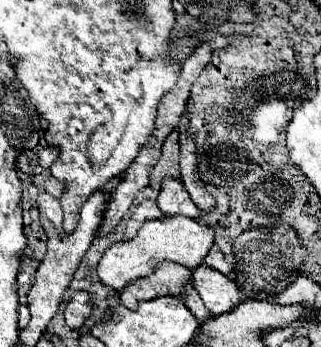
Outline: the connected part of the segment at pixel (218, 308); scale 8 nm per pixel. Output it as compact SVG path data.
M199 266L197 270L193 270L193 274L195 290L199 292L201 300L213 316L221 316L243 302L239 286L221 272L207 266Z

